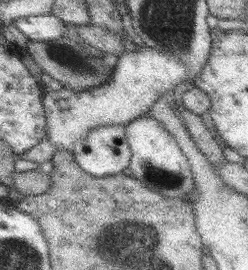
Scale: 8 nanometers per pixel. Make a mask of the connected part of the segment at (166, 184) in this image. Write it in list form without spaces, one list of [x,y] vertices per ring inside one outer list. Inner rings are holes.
[[[147,114],[126,125],[124,137],[132,150],[132,158],[130,158],[130,166],[126,174],[141,180],[148,188],[168,198],[187,200],[189,192],[194,189],[195,180],[188,158],[178,146],[174,136],[156,118]]]

